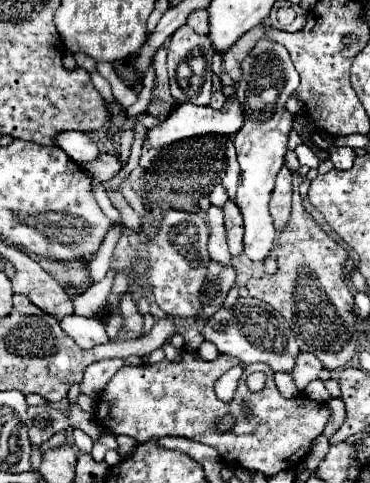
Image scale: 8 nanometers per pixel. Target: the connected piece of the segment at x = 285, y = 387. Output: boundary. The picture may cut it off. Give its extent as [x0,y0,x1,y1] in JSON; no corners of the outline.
[274,372,298,398]

